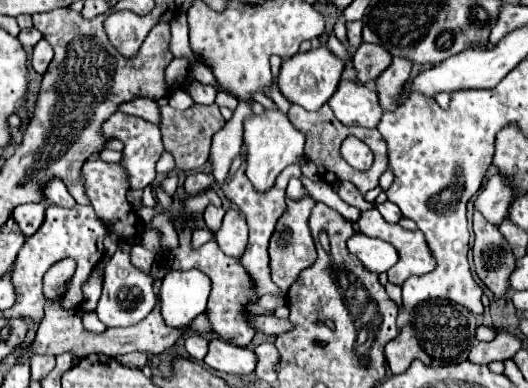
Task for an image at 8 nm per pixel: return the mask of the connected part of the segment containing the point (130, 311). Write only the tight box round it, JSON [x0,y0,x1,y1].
[96,242,156,326]

